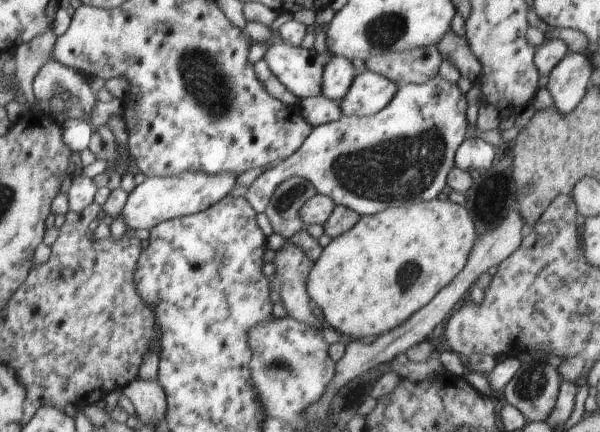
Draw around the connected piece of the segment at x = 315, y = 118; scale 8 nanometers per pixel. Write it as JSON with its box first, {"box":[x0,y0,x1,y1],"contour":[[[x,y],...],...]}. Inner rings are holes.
{"box":[300,96,342,126],"contour":[[[324,96],[312,98],[300,98],[302,107],[301,121],[306,123],[306,126],[319,126],[328,122],[338,121],[342,117],[342,109],[340,102],[332,101]]]}

